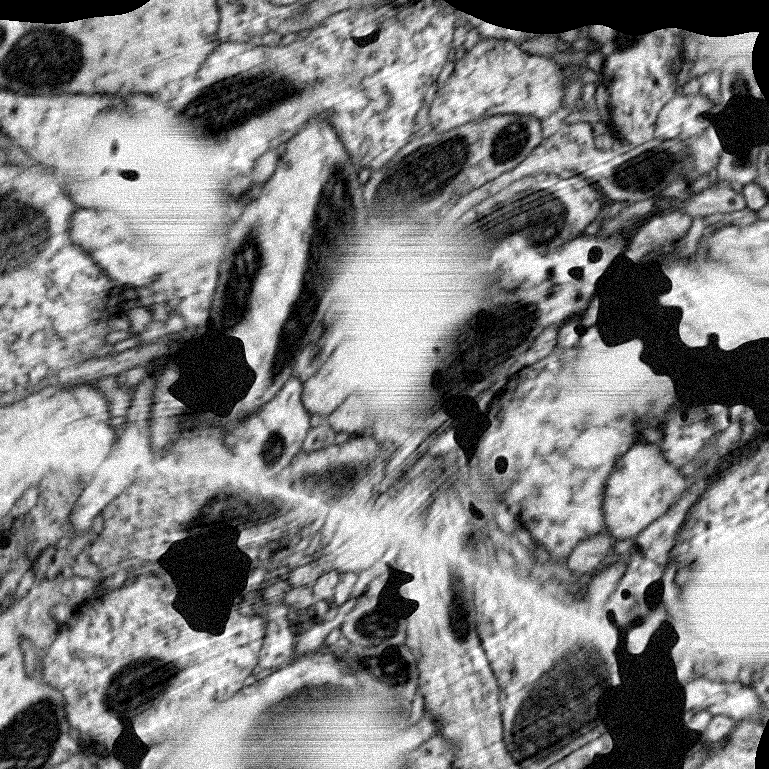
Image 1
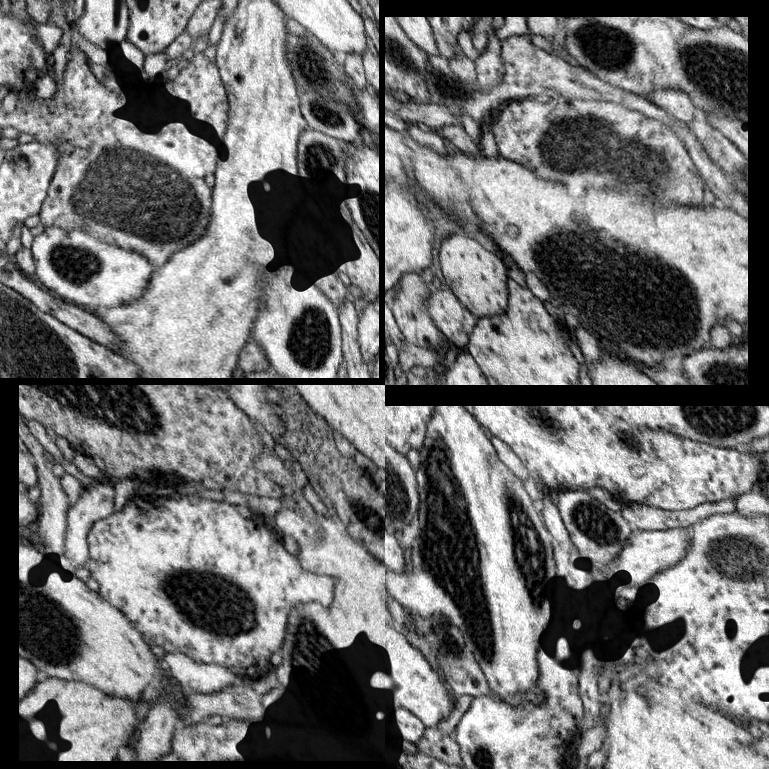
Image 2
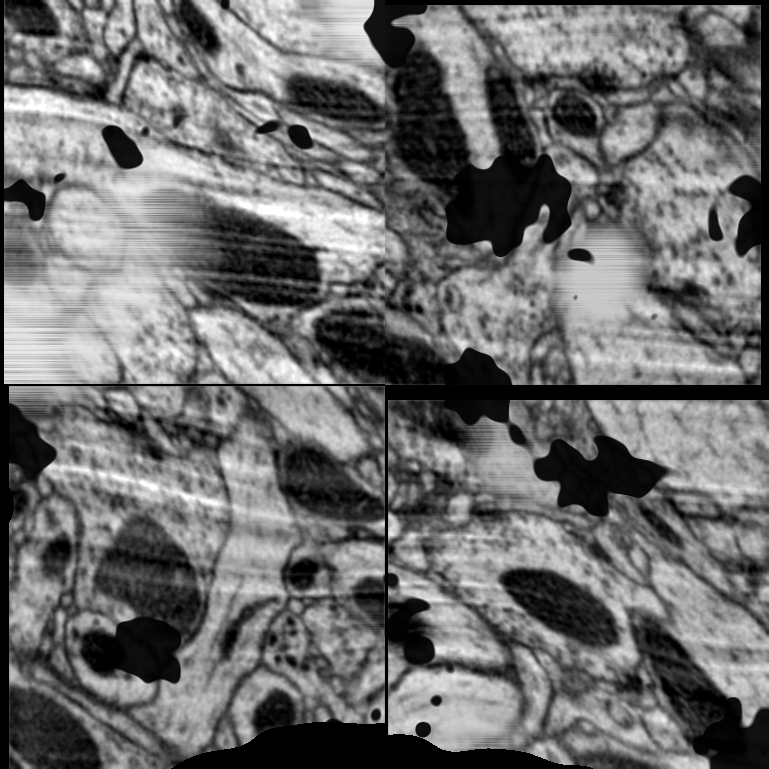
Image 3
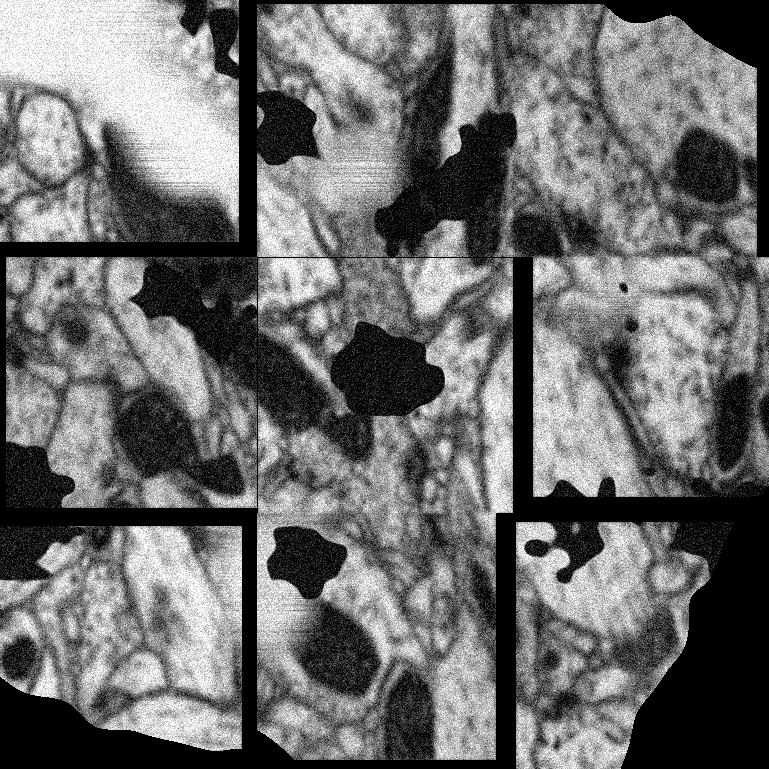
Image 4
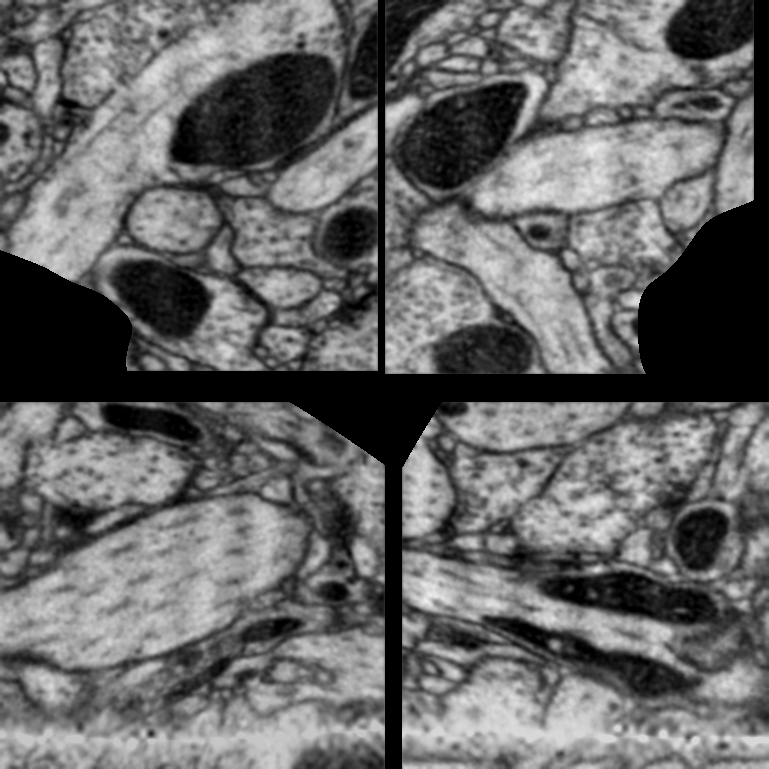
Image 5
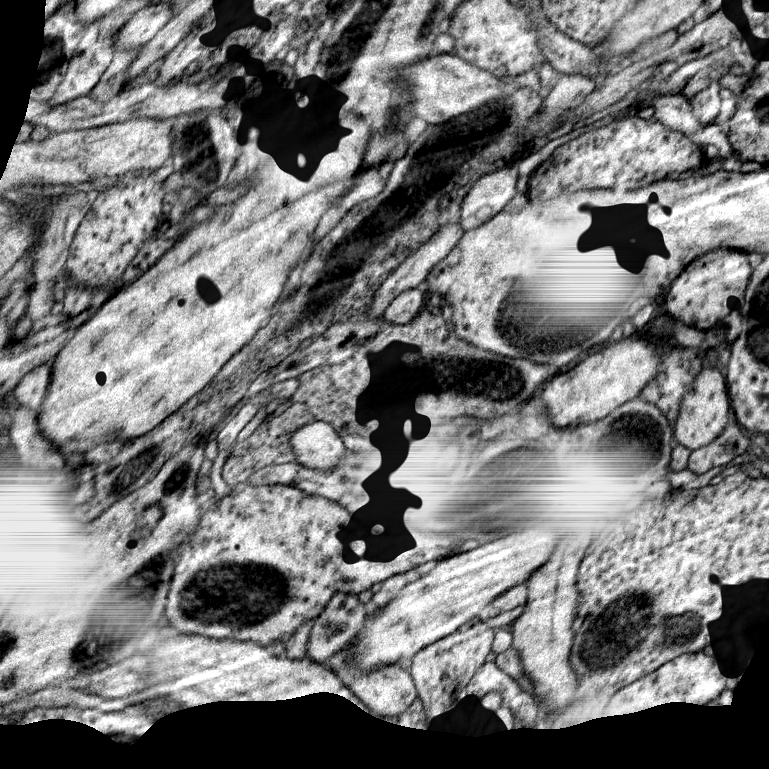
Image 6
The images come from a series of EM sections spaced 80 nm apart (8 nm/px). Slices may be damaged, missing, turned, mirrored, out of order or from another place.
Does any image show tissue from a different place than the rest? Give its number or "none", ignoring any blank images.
none

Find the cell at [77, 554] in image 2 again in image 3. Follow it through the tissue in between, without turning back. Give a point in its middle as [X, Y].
[461, 505]

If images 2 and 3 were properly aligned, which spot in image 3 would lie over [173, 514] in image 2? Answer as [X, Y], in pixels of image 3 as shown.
[513, 526]

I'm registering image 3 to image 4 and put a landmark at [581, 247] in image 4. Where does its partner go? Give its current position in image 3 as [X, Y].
[607, 101]

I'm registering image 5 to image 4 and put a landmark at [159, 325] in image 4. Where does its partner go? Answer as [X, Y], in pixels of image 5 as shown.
[350, 149]

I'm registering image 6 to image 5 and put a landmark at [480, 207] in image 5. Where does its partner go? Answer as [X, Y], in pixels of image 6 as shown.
[537, 545]

